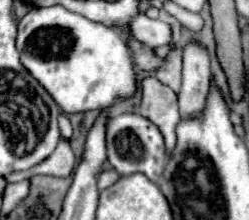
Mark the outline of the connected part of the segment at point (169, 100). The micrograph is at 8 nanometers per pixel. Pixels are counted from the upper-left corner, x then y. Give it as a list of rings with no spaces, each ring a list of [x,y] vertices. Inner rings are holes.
[[[149,77],[141,83],[143,87],[143,103],[141,103],[141,115],[147,117],[151,123],[155,123],[165,139],[167,155],[173,155],[173,145],[177,143],[175,129],[181,121],[177,111],[177,95],[159,83],[155,77]]]

